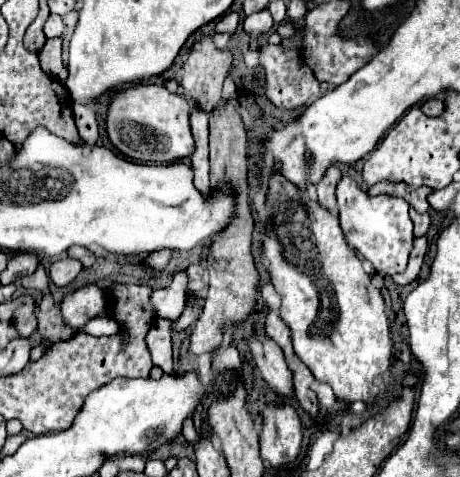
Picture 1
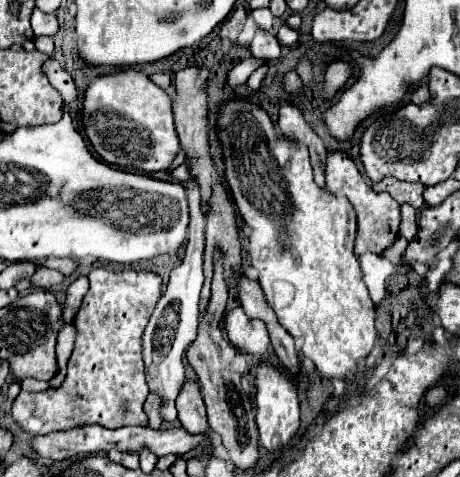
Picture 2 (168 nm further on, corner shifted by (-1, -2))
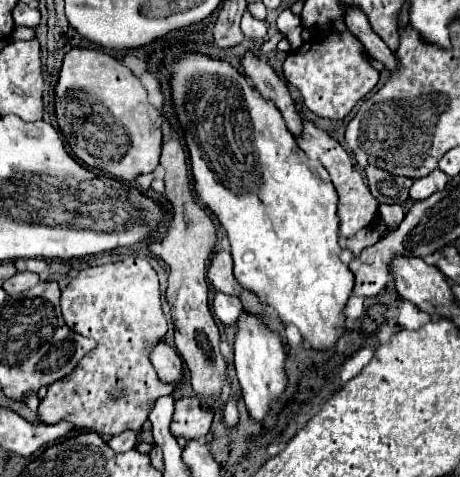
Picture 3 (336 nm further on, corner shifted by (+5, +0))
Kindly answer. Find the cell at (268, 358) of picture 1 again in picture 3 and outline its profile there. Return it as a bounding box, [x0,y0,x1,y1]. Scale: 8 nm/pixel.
[213,292,245,326]

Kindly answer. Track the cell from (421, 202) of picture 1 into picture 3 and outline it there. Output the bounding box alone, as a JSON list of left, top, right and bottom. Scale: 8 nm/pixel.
[365,166,413,204]

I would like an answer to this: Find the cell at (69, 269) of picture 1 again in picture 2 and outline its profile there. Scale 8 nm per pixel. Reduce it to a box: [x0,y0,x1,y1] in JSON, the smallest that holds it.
[31,266,63,288]

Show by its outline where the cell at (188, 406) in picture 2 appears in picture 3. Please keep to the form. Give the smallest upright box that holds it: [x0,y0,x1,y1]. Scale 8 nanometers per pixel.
[151,340,183,388]

